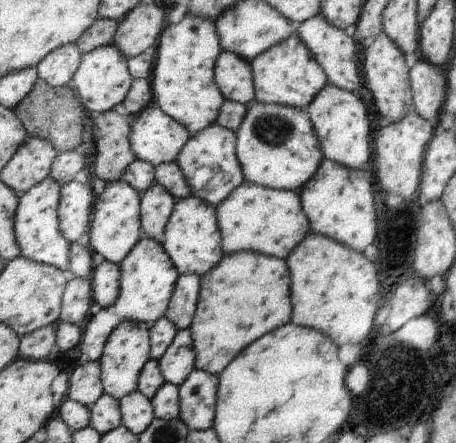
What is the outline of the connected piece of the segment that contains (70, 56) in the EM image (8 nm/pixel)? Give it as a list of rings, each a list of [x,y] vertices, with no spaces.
[[[67,44],[53,52],[38,65],[40,77],[55,87],[72,86],[74,75],[82,62],[82,51],[76,44]]]

